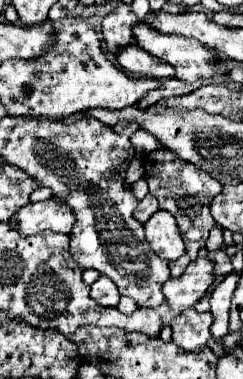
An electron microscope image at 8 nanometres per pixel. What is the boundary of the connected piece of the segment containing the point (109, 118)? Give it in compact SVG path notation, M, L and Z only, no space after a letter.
M94 108L87 110L85 112L85 117L93 117L104 124L114 126L116 124L116 114L117 111L115 110Z

